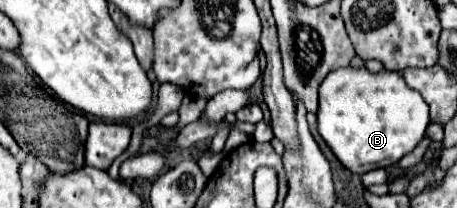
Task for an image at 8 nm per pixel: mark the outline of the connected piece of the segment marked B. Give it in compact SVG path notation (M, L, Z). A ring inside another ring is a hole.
M343 67L343 69L329 73L325 81L321 83L317 123L319 123L321 137L331 147L335 157L351 173L363 175L367 171L399 163L401 157L405 157L417 147L417 143L423 139L425 129L429 125L429 105L423 101L423 97L415 89L409 89L401 73L387 71L387 69L379 73L369 73L365 67L361 69Z

